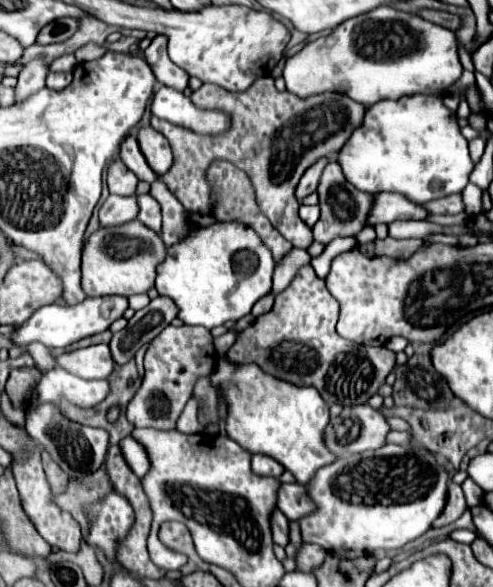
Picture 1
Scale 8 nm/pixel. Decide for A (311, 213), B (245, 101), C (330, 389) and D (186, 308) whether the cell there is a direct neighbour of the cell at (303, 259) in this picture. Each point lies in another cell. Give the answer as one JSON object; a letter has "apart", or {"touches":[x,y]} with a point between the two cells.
{"A":"apart","B":{"touches":[299,247]},"C":{"touches":[292,280]},"D":{"touches":[272,276]}}

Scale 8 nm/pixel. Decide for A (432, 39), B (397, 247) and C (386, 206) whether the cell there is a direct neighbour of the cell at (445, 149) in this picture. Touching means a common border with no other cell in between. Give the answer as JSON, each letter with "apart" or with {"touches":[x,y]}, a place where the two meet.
{"A":{"touches":[404,96]},"B":"apart","C":{"touches":[399,194]}}

